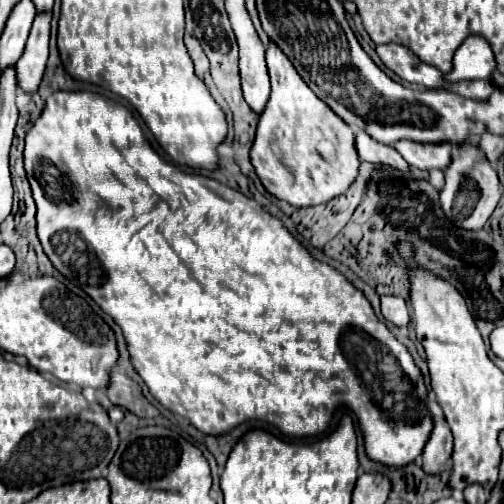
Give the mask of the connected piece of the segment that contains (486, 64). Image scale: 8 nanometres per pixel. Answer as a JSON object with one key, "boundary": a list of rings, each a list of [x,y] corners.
{"boundary":[[[480,36],[466,38],[464,44],[454,54],[454,68],[446,74],[448,82],[458,80],[492,80],[492,72],[496,70],[494,54],[488,42]]]}

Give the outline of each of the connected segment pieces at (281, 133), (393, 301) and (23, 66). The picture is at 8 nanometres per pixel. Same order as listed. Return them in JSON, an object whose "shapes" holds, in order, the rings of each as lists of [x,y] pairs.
{"shapes":[[[[274,44],[266,50],[266,64],[272,94],[268,106],[260,114],[256,140],[250,152],[252,166],[264,188],[294,206],[316,206],[344,194],[360,166],[350,126],[306,86],[290,60]]],[[[380,296],[382,302],[382,314],[388,322],[394,322],[396,326],[404,328],[410,322],[410,312],[408,312],[408,304],[402,298],[396,296]]],[[[36,14],[24,54],[20,62],[16,62],[18,84],[24,88],[26,94],[34,94],[48,60],[48,36],[50,36],[50,14]]]]}

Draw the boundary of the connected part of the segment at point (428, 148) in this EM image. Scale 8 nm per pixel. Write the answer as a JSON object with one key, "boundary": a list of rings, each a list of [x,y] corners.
{"boundary":[[[398,140],[394,148],[412,168],[420,168],[420,170],[440,168],[442,170],[450,164],[450,150],[452,150],[450,142],[420,144],[414,140]]]}

